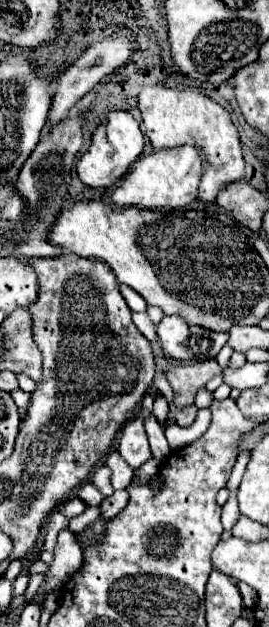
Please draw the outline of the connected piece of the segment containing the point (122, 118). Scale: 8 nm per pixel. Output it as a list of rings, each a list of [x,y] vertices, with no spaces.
[[[110,112],[110,118],[108,118],[106,126],[100,126],[98,132],[100,134],[92,136],[90,150],[78,160],[76,172],[78,172],[80,180],[86,186],[92,186],[92,188],[110,188],[112,184],[116,184],[118,178],[122,178],[126,174],[126,170],[142,154],[144,136],[140,132],[138,122],[132,118],[130,112]]]

